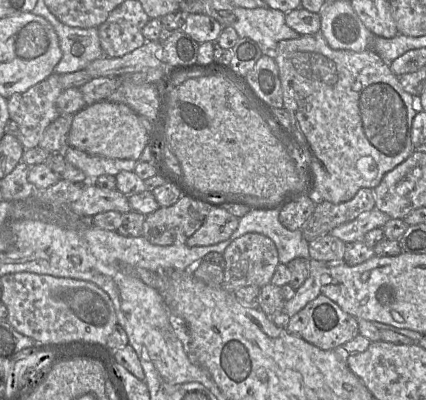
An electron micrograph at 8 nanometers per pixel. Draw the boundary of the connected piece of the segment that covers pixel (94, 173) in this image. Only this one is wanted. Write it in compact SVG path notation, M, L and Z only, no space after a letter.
M70 146L65 154L65 159L67 163L80 169L90 181L95 181L101 175L116 176L122 171L134 171L137 165L135 160L90 155Z

